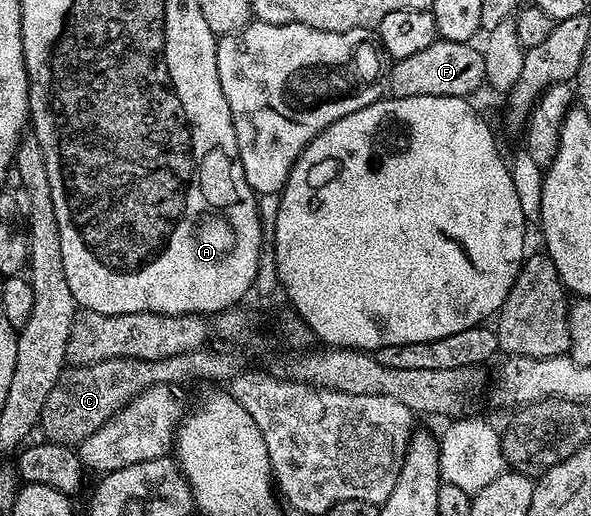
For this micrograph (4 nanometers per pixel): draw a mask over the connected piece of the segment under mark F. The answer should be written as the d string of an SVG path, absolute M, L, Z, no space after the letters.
M433 41L424 47L424 51L416 51L416 55L394 61L391 66L388 69L388 89L395 97L436 95L469 98L470 93L483 88L486 79L481 48L465 41Z

